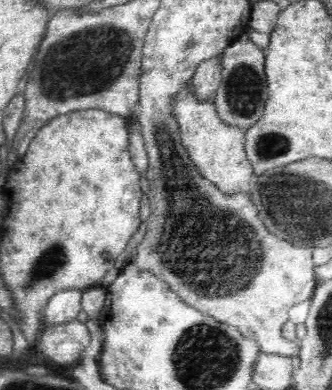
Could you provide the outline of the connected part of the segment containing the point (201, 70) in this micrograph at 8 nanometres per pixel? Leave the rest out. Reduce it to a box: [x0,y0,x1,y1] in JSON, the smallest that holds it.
[191,57,223,102]

